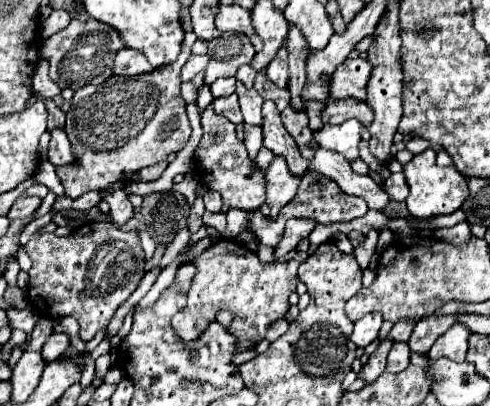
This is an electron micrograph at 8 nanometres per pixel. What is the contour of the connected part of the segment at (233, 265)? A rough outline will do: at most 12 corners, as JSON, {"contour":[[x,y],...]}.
{"contour":[[238,240],[194,256],[186,306],[172,318],[196,340],[216,310],[242,350],[288,312],[296,270],[262,264]]}

